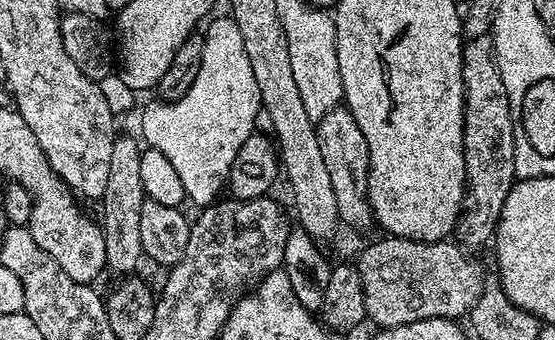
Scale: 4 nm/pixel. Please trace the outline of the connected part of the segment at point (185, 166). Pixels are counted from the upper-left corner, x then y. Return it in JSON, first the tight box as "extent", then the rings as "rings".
{"extent":[140,17,261,208],"rings":[[[214,17],[204,27],[203,60],[199,64],[199,76],[195,76],[195,84],[191,84],[187,96],[183,96],[178,102],[154,101],[154,106],[147,107],[141,114],[140,137],[144,145],[158,149],[167,156],[180,177],[186,199],[190,203],[193,201],[197,208],[204,208],[218,201],[220,194],[217,193],[226,189],[231,164],[235,164],[235,152],[239,152],[243,140],[254,133],[256,113],[261,109],[259,84],[255,84],[255,72],[251,72],[249,61],[243,52],[243,36],[239,36],[239,28],[233,23],[232,17],[224,17]]]}

